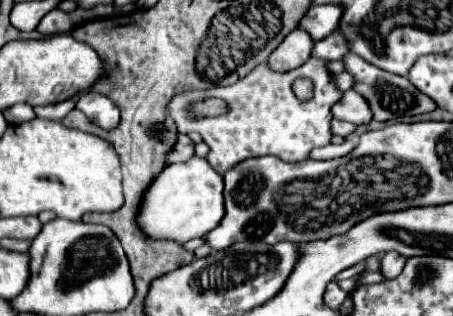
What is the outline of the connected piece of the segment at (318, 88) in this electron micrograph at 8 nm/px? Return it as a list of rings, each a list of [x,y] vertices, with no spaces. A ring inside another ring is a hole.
[[[309,59],[305,65],[287,71],[275,73],[269,71],[265,65],[255,67],[245,79],[239,79],[227,87],[213,87],[213,89],[191,89],[175,93],[167,103],[167,113],[177,125],[179,133],[199,133],[203,143],[207,143],[209,165],[219,173],[225,175],[237,163],[249,157],[261,155],[275,155],[285,163],[297,163],[307,159],[309,151],[315,147],[329,145],[331,131],[329,131],[329,107],[341,97],[341,91],[335,89],[329,71],[325,69],[325,61]],[[299,77],[307,77],[315,85],[315,95],[311,99],[299,99],[293,93],[293,81]],[[205,97],[219,97],[227,103],[227,113],[217,117],[203,117],[203,119],[189,119],[185,107],[191,101],[205,99]]]

